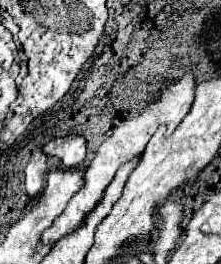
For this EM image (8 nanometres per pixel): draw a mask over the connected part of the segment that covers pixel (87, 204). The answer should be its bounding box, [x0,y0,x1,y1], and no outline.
[40,71,196,245]

